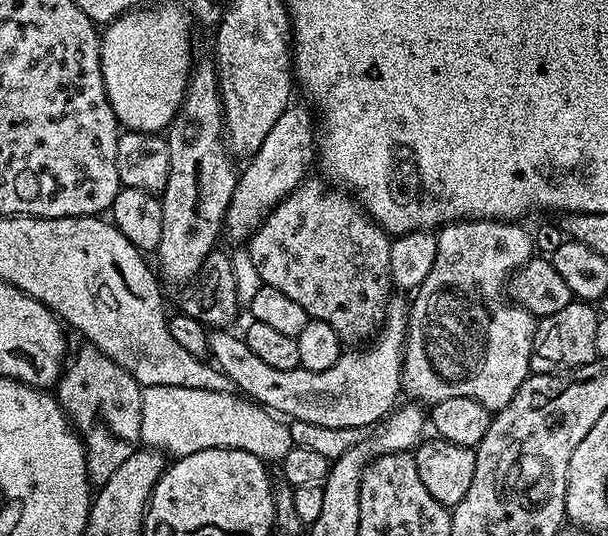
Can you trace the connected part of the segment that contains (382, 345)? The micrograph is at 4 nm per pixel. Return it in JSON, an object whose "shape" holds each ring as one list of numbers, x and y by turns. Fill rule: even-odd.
{"shape":[[406,297,388,298,387,314,383,317,383,325,374,341,362,348,348,349,340,354,332,366,321,372,302,368,272,368,251,351,243,337,238,333,230,334,232,331,227,328,215,328,208,333,207,349,210,361,221,372,225,372,225,376,229,376,232,387,240,395,267,407,276,415,324,425,325,428,357,428,359,425,374,427,396,409,400,401,399,394,401,398,403,346,407,342,408,313,409,302]]}

